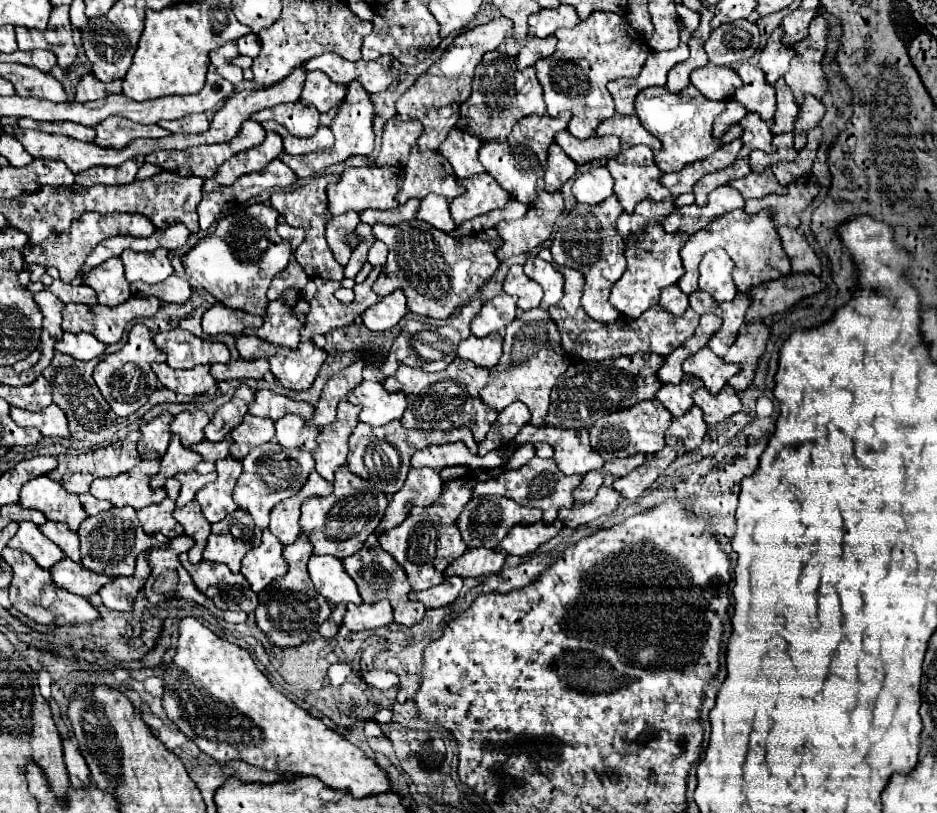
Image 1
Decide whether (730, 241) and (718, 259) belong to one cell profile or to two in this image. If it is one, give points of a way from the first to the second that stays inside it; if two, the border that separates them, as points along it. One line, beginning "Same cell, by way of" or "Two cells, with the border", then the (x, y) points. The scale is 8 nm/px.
Two cells, with the border (699, 290), (700, 264), (703, 257), (713, 249), (723, 248), (733, 260), (732, 278), (738, 292)

